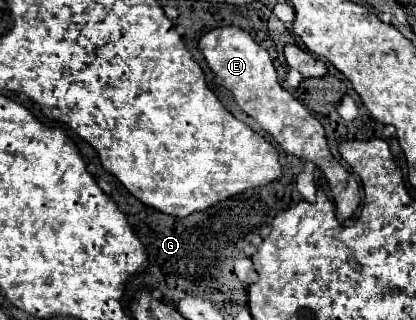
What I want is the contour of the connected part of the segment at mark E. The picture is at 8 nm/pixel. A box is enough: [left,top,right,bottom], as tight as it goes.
[198,26,360,222]

